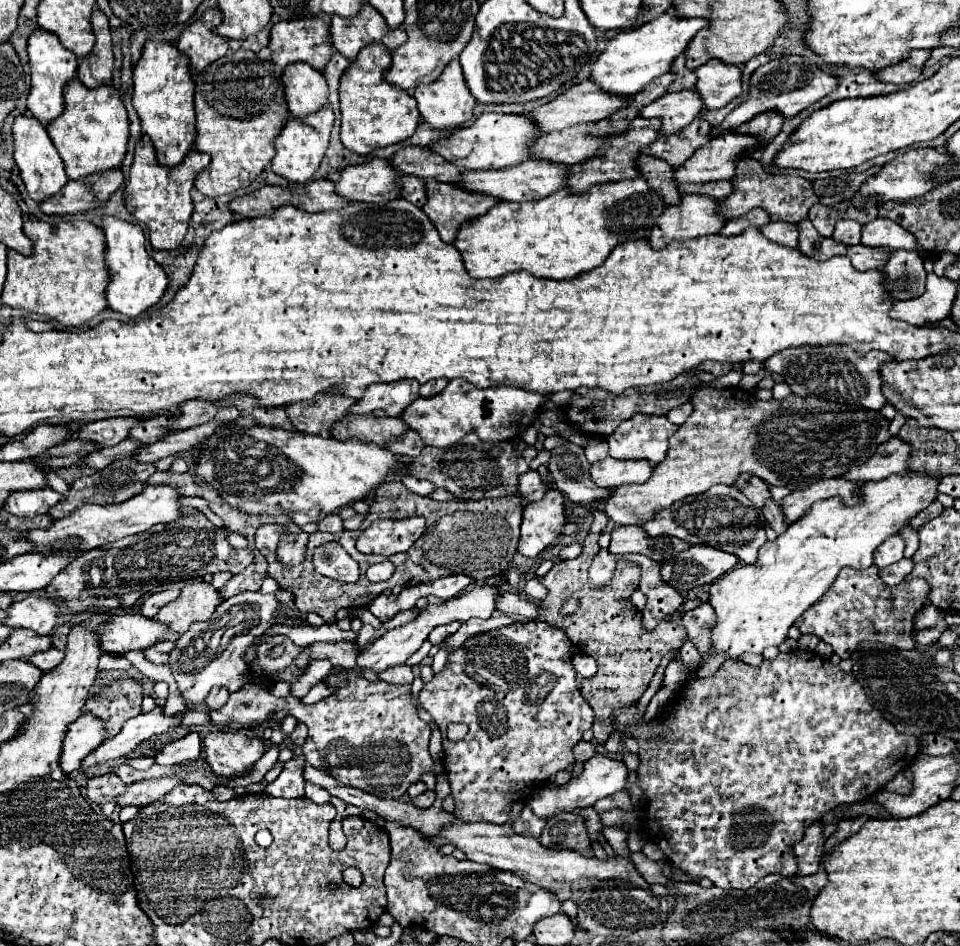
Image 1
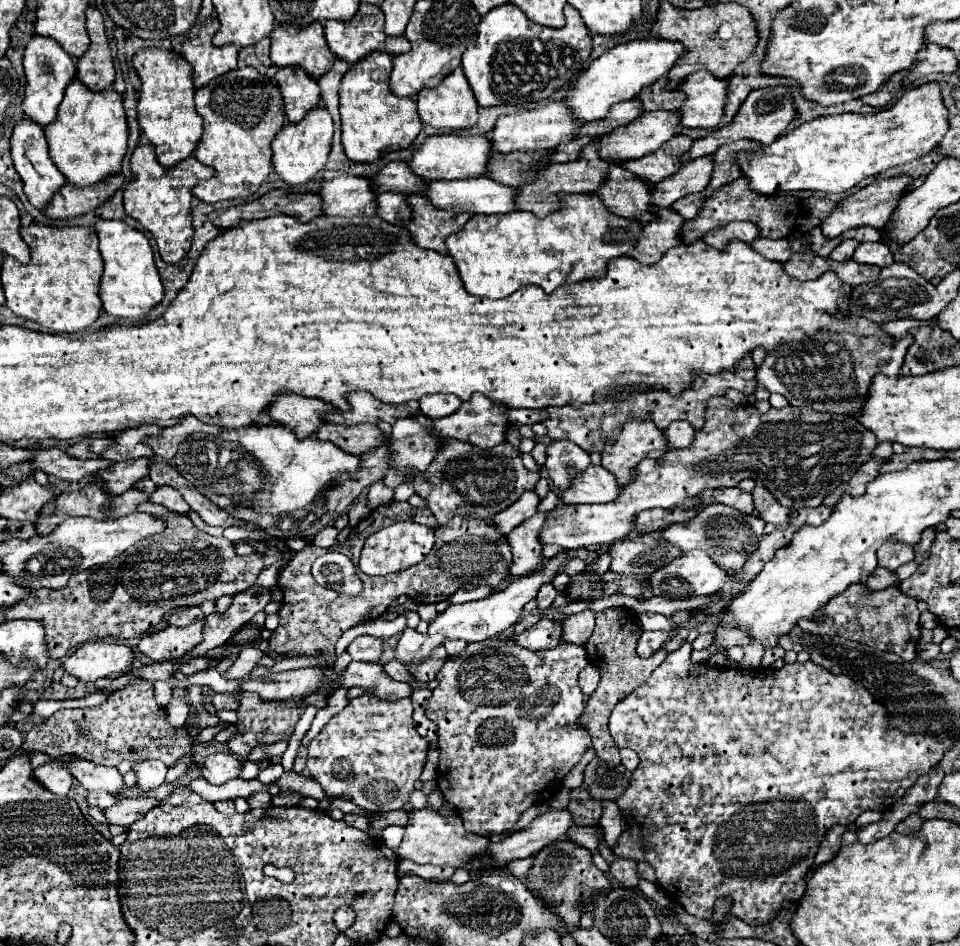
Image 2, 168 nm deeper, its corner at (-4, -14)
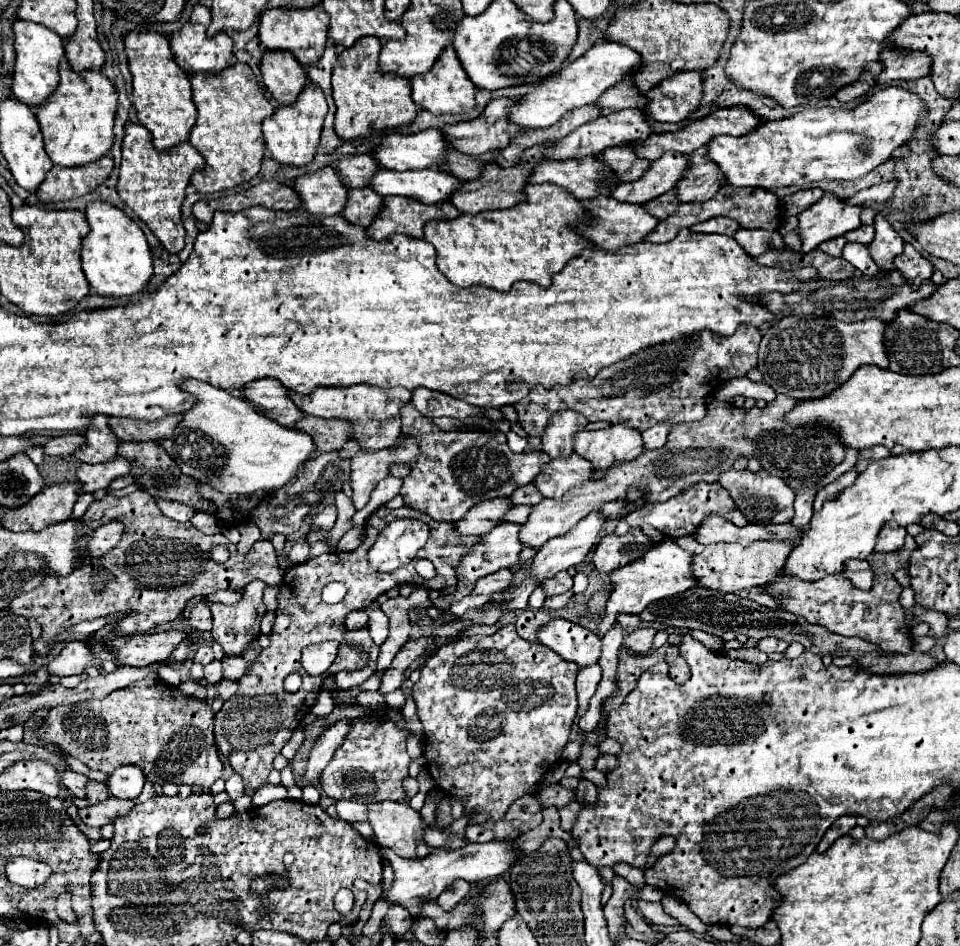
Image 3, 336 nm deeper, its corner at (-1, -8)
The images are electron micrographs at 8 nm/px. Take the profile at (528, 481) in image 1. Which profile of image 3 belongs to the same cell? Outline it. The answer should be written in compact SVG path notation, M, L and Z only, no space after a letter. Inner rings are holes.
M495 498L481 502L479 506L473 506L459 522L455 522L455 530L459 534L467 536L483 536L489 530L493 530L499 522L499 518L511 508L511 502L507 498Z

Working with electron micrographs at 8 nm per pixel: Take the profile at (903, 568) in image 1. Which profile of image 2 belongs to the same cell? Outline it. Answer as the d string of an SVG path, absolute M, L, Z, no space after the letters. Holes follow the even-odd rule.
M876 568L874 570L874 576L870 576L870 580L866 582L866 586L872 590L882 590L882 588L890 588L890 586L896 586L898 584L898 578L894 572L886 570L886 568Z

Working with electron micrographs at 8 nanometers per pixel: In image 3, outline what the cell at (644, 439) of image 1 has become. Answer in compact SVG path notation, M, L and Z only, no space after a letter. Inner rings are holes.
M613 424L603 430L583 430L575 434L575 454L587 458L591 466L595 466L595 478L603 478L603 474L615 462L629 462L641 452L641 434L625 424Z

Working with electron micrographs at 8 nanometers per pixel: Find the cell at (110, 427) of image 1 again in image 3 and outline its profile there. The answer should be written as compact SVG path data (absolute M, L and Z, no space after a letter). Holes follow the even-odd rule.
M65 434L65 436L59 436L59 438L47 440L43 444L43 452L45 454L67 456L67 454L73 454L73 450L77 450L83 442L85 442L85 438L81 434Z

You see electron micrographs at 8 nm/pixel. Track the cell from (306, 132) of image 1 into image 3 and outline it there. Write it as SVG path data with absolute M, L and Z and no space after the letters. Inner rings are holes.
M307 84L299 92L295 104L277 106L275 112L263 120L263 136L271 156L287 166L307 166L315 156L325 114L327 114L327 102L321 88L315 84Z

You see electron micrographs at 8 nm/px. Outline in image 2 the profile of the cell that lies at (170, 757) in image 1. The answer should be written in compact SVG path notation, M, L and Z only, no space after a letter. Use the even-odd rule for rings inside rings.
M146 760L134 766L134 772L138 774L138 786L144 790L156 788L166 780L166 764L158 762L158 760Z

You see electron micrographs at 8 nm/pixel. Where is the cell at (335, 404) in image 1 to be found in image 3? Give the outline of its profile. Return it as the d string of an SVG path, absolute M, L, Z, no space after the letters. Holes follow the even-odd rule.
M275 378L251 382L251 386L247 386L247 390L243 390L241 394L261 414L275 418L275 422L279 422L281 426L291 428L303 416L303 412L287 396L287 388L283 388L279 382L275 382Z

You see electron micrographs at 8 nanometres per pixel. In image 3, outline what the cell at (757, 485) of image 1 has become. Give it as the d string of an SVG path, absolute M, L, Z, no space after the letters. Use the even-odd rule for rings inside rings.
M697 482L695 486L691 486L691 490L683 490L683 494L679 494L679 498L671 498L667 502L635 510L633 514L625 516L625 522L629 526L641 526L643 522L649 522L663 534L667 534L671 538L681 538L681 536L691 536L699 528L699 524L703 524L703 518L707 518L707 514L719 514L737 526L747 524L747 518L743 514L739 514L739 510L735 508L735 502L731 502L729 494L725 490L721 490L719 484L707 484L707 482Z

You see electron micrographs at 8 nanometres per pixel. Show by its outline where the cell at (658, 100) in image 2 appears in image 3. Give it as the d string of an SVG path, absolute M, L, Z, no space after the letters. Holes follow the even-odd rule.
M625 78L615 86L607 88L595 104L599 104L601 114L611 114L621 108L643 108L647 104L647 98L635 86L627 84L627 78Z

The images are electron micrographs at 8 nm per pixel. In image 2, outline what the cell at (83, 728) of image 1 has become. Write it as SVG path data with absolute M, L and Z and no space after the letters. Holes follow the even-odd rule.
M42 764L34 770L34 776L56 796L66 796L74 782L72 772L66 768L66 764Z

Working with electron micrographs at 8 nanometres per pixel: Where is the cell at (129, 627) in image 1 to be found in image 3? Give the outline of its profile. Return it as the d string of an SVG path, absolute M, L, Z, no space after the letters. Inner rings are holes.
M67 642L61 652L47 664L47 672L53 676L73 676L83 674L87 664L95 664L95 656L89 652L85 642Z

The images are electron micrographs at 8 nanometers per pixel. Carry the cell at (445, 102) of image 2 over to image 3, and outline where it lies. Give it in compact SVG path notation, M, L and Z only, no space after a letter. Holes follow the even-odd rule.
M447 46L447 50L439 54L439 62L435 62L435 66L427 74L411 78L411 94L417 106L433 114L461 114L475 108L475 84L471 82L471 78L467 78L467 72L463 70L453 46Z

